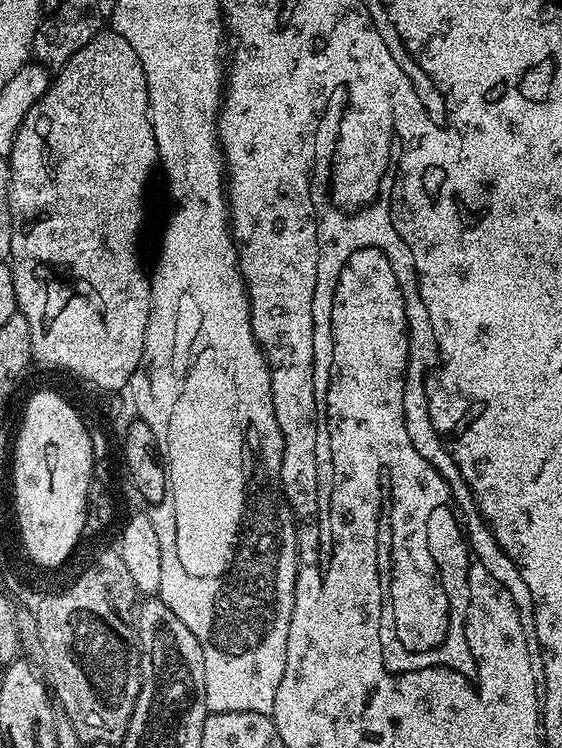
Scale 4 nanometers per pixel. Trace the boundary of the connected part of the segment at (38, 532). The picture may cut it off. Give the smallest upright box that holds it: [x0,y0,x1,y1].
[10,390,93,564]

